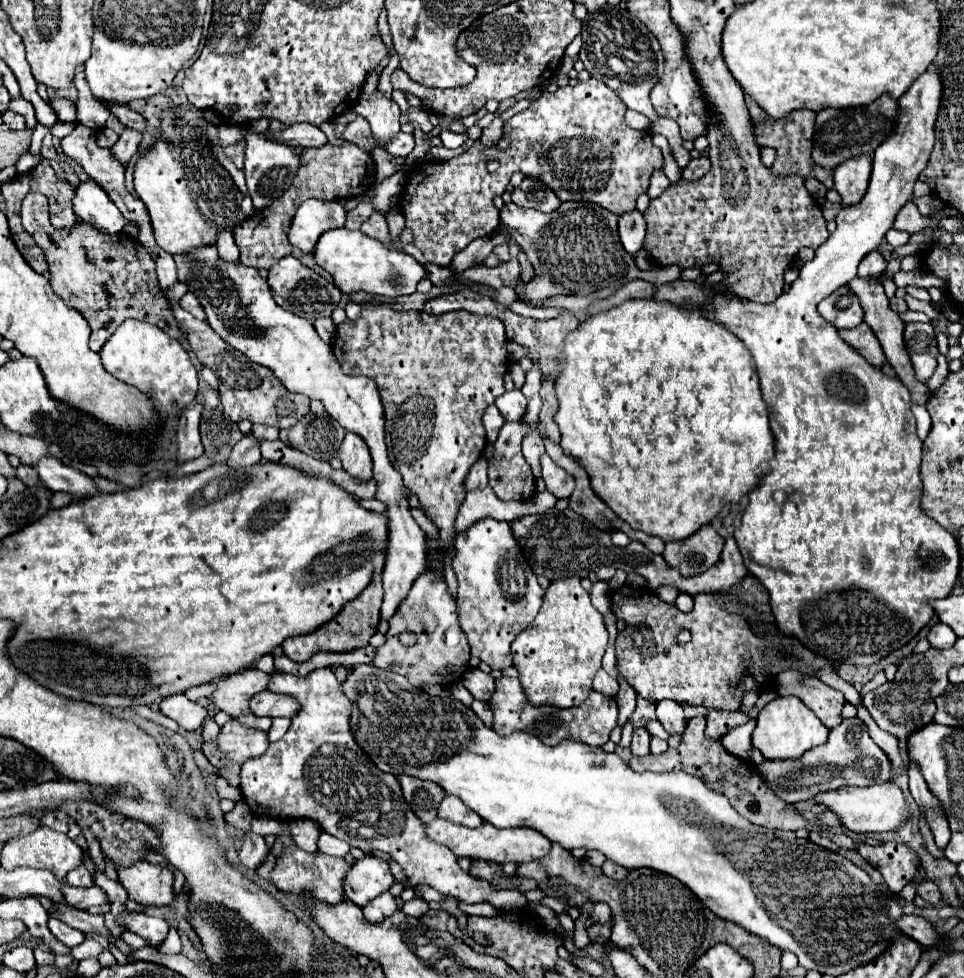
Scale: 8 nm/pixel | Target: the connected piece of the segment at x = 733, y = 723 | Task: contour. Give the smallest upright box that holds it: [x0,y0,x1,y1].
[706,710,750,740]

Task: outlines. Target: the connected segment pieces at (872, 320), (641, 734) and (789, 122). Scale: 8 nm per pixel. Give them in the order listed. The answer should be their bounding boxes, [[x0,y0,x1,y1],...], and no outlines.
[[848,278,930,404],[630,728,650,756],[752,110,834,190]]

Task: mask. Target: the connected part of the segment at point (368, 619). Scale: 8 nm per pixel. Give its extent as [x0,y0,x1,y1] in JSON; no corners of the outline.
[282,574,384,662]

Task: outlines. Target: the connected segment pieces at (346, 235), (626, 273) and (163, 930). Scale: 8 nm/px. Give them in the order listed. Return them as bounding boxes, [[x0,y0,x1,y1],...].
[[314,228,426,298],[500,202,646,302],[120,912,168,948]]

